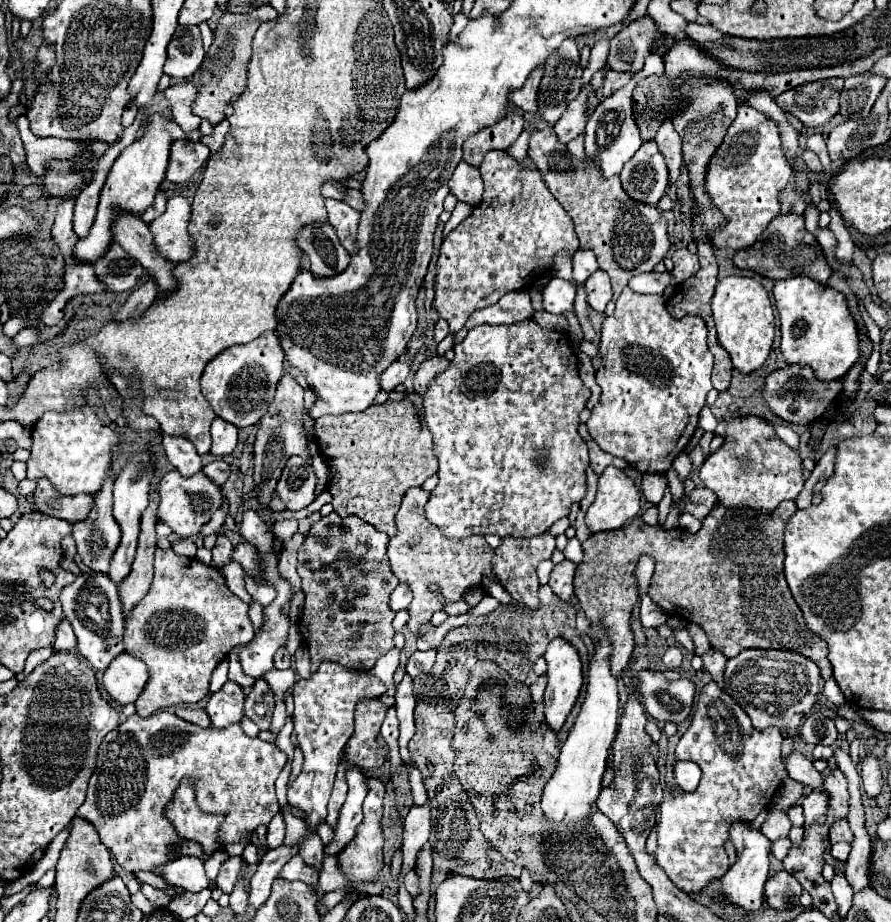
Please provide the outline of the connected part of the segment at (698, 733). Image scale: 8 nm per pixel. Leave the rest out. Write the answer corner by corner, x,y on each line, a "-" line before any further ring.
712,681
706,685
698,697
696,713
692,717
692,725
676,745
676,757
684,761
694,761
702,769
700,785
694,793
684,793
682,797
666,799
660,805
660,819
656,823
656,859
658,865
666,871
672,883
684,893
700,893
710,881
720,879
730,863
724,851
724,843
728,841
730,825
738,821
754,821
760,811
768,809
774,795
778,793
782,781
786,779
786,769
782,767
780,755
782,737
778,729
758,731
752,727
750,717
736,705
736,701
722,693
720,687

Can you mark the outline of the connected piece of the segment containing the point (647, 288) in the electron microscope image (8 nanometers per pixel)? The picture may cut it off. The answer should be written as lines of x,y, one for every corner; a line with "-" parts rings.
642,273
638,277
630,279
630,287
636,293
664,293
664,289
670,285
670,273

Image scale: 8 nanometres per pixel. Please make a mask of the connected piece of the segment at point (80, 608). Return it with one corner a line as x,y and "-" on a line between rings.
82,573
72,585
68,585
62,595
62,609
66,619
72,623
72,629
78,637
78,653
98,671
108,669
108,665
124,653
122,633
124,633
124,611
118,595
118,587
110,581
108,575
100,573

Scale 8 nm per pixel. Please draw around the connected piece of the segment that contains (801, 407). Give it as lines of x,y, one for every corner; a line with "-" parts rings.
790,365
790,367
778,369
770,377
766,377
762,401
776,413
776,417
784,419
786,423
808,425
814,419
818,419
840,393
842,393
842,381
820,381
814,377
810,367

